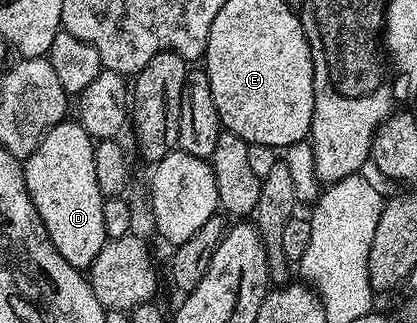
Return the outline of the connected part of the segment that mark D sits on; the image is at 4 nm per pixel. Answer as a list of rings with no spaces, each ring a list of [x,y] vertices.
[[[63,120],[56,123],[52,129],[42,135],[40,144],[32,152],[30,158],[25,159],[26,187],[28,196],[40,212],[40,220],[44,220],[44,228],[56,244],[56,252],[72,264],[72,268],[83,272],[89,271],[90,265],[100,256],[100,248],[108,240],[104,232],[104,204],[100,184],[96,184],[96,156],[94,155],[95,139],[91,138],[86,129],[77,120]]]

